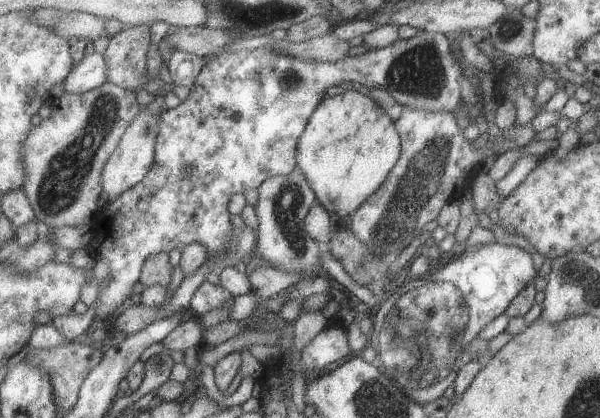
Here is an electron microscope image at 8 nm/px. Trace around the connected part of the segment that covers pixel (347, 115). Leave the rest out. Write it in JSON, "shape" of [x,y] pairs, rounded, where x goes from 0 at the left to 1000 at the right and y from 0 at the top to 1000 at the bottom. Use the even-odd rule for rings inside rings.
{"shape":[[[605,213],[598,220],[572,220],[543,232],[518,278],[515,299],[500,328],[497,347],[497,395],[510,419],[520,450],[545,505],[568,519],[588,514],[647,428],[653,404],[670,373],[670,328],[660,292],[648,280],[640,254],[632,251]]]}

